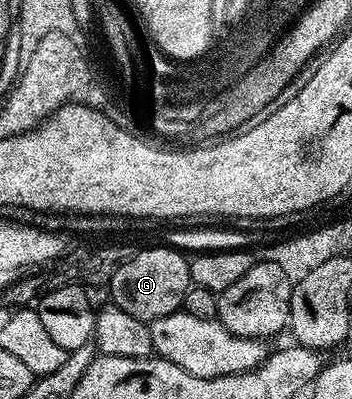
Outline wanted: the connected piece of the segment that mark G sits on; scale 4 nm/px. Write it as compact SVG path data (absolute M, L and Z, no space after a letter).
M166 245L147 247L144 251L135 251L112 273L109 282L110 302L150 325L157 317L180 310L185 293L192 286L191 265L184 252Z

